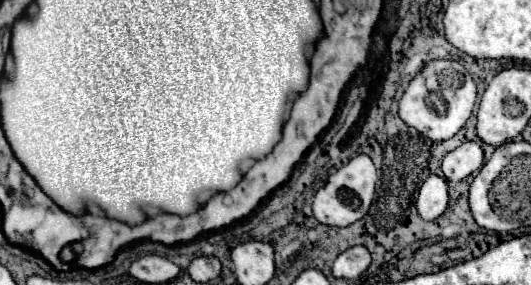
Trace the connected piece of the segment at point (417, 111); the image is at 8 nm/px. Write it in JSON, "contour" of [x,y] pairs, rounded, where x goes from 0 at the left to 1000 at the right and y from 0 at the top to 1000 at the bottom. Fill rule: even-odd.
{"contour":[[[810,214],[768,298],[753,347],[750,404],[753,418],[787,453],[814,495],[840,495],[855,481],[881,411],[889,404],[896,361],[896,291],[885,256],[863,214]]]}

